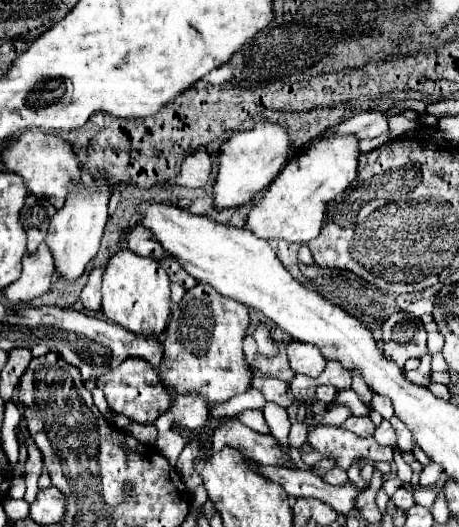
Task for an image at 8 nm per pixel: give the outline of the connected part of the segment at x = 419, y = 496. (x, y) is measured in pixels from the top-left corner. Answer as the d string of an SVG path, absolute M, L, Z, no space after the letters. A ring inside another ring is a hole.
M417 487L417 489L413 491L415 503L419 503L419 505L423 505L423 507L427 507L427 509L431 509L435 497L437 497L437 491L435 491L435 489L421 489L421 487Z

